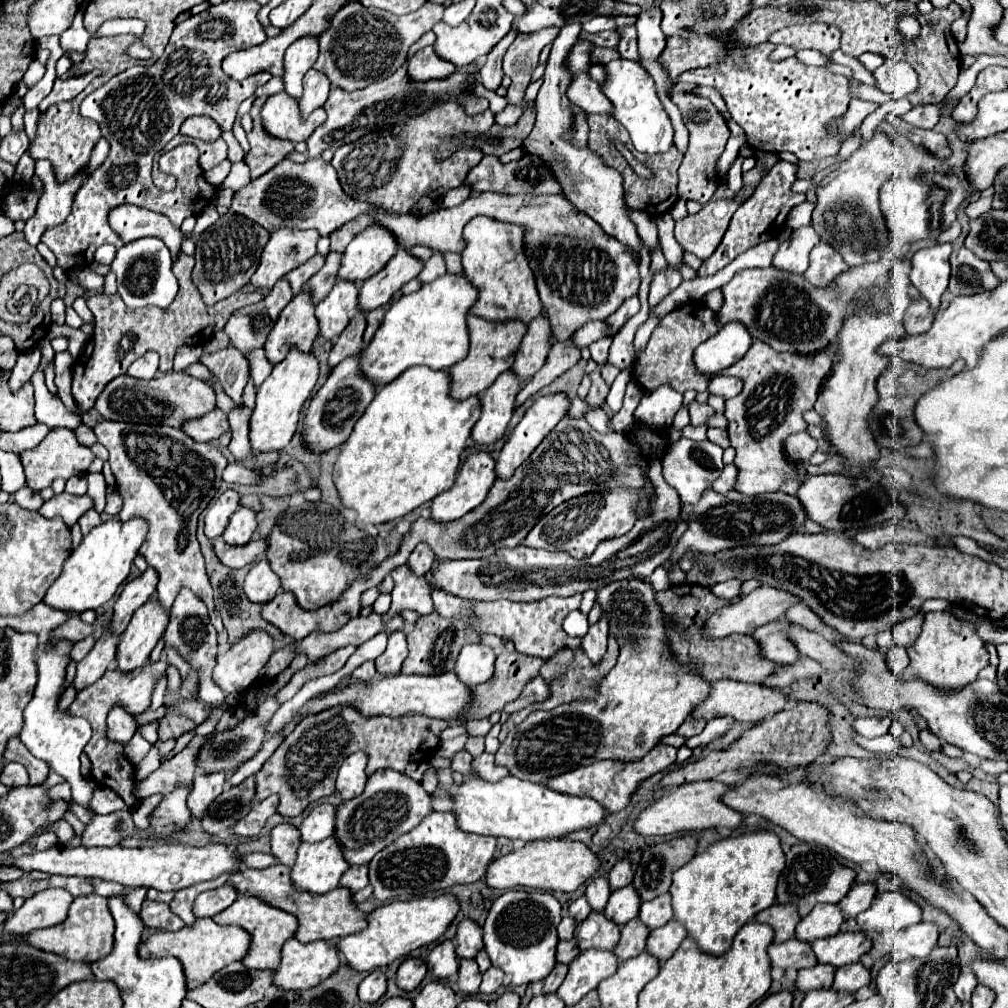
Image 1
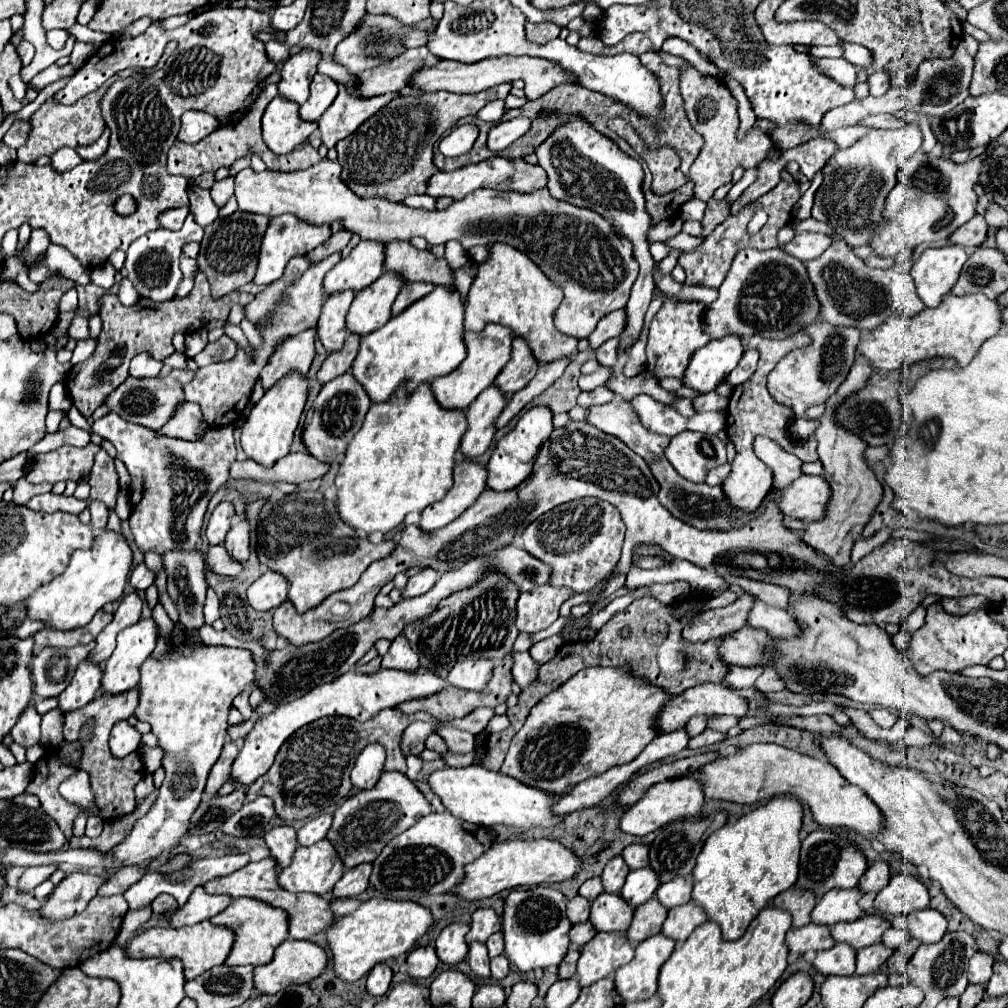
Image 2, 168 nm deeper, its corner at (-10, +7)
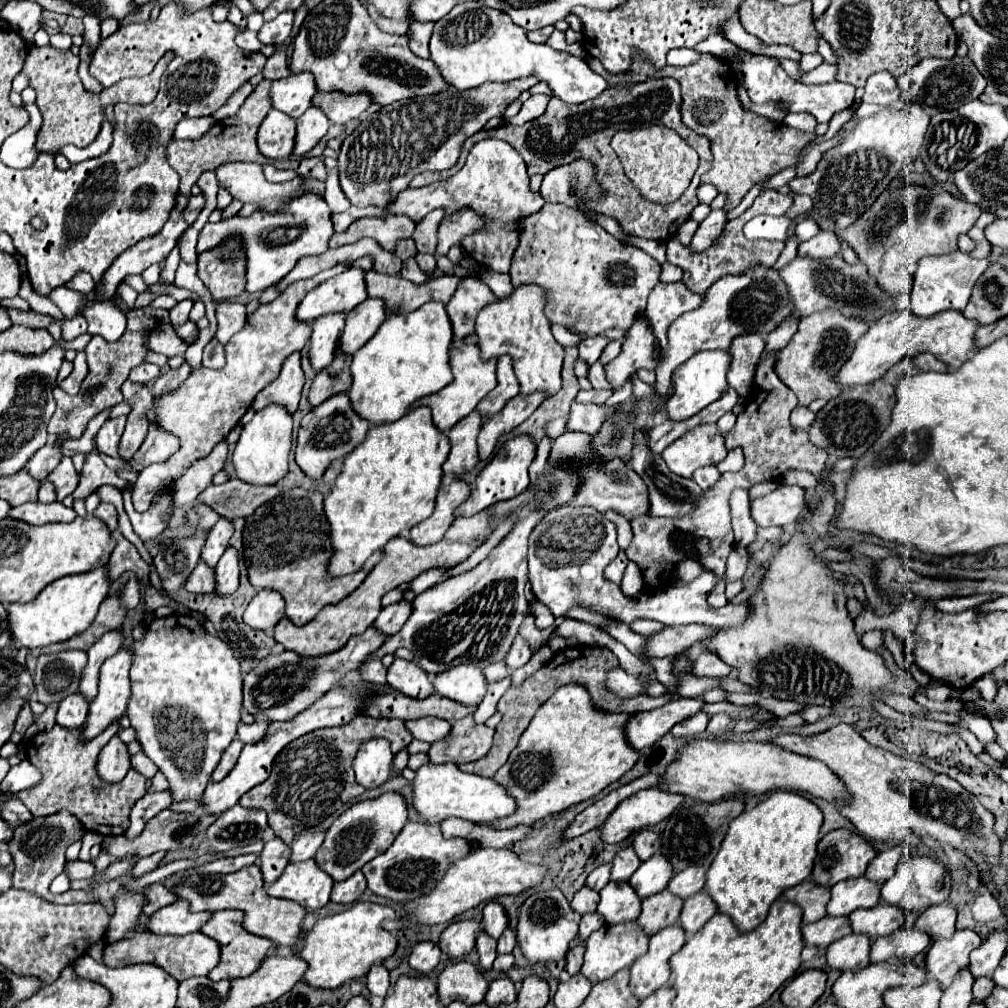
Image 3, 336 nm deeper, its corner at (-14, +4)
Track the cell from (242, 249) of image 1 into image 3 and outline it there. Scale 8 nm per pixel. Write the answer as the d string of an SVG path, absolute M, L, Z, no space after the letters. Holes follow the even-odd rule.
M229 239L223 243L223 247L215 247L211 251L205 251L199 255L199 269L197 269L199 279L203 285L211 291L213 301L229 301L245 291L245 259L243 259L243 247L239 239Z

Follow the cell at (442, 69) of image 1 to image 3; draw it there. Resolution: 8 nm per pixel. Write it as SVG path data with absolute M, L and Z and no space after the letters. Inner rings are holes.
M323 93L315 95L311 99L311 105L319 107L331 123L345 125L351 119L359 119L361 113L371 105L371 99L367 95L335 95L335 93Z

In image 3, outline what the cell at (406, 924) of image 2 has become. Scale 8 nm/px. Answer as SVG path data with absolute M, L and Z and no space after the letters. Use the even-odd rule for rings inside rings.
M357 901L349 909L317 919L311 931L305 933L301 949L295 953L307 963L303 981L317 989L335 989L345 981L363 977L371 965L381 963L397 949L397 937L393 933L381 931L379 923L383 919L397 919L395 911L385 905Z

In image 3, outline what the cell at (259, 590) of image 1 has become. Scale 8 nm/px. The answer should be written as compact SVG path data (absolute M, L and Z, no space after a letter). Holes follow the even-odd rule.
M259 591L245 609L243 621L257 631L271 633L273 627L283 619L283 597L277 591Z

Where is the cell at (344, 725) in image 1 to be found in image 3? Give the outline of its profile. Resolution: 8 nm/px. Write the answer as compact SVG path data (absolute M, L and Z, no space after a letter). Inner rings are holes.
M357 715L357 719L351 719L343 727L313 731L311 735L303 735L295 739L295 743L289 743L277 755L269 779L249 789L239 799L239 805L263 809L269 817L269 827L275 831L275 837L279 837L283 843L291 843L299 831L317 827L329 815L343 809L349 801L363 795L365 789L355 781L351 763L359 743L365 743L373 737L387 739L393 747L393 753L405 749L413 739L411 733L403 729L403 721L373 719L367 715Z

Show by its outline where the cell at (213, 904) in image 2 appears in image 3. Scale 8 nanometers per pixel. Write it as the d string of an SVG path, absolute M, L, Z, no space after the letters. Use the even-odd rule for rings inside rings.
M177 899L173 905L161 907L155 911L145 929L155 935L187 935L199 931L199 927L211 917L211 913L191 913L187 911L187 903Z

